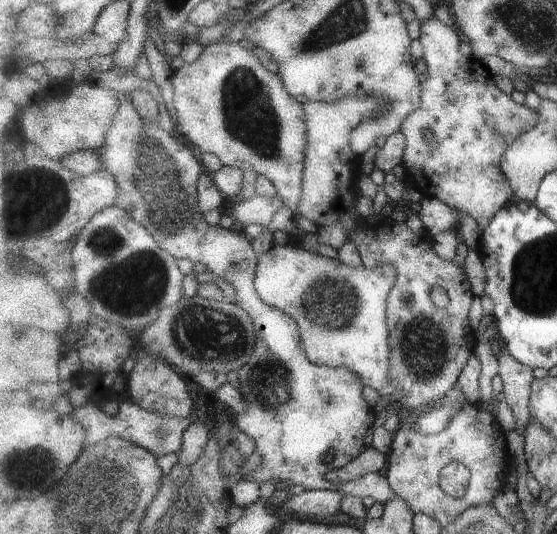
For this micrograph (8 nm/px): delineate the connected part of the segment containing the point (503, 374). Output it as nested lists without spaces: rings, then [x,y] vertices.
[[[507,350],[499,354],[498,362],[499,376],[504,384],[504,399],[517,421],[515,430],[527,430],[532,418],[531,388],[536,380],[533,378],[533,370],[515,360]]]

